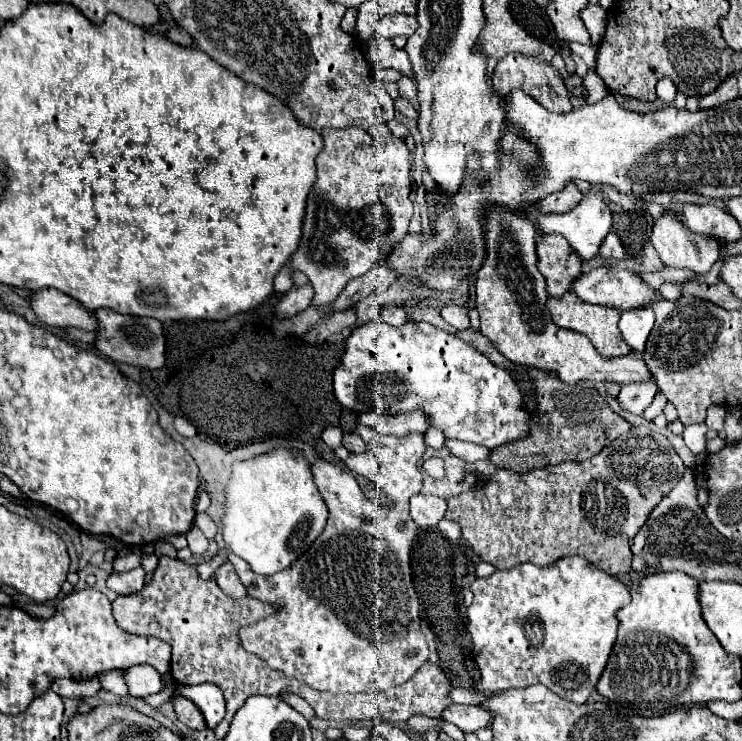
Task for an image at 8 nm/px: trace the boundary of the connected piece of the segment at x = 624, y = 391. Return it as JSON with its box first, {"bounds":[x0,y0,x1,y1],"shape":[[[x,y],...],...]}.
{"bounds":[619,380,657,414],"shape":[[[643,380],[643,384],[623,384],[619,392],[619,402],[625,410],[633,414],[643,414],[643,410],[651,404],[657,394],[655,380]]]}

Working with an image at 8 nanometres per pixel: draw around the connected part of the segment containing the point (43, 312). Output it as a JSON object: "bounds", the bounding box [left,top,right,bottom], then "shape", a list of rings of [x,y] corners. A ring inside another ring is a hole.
{"bounds":[29,288,97,330],"shape":[[[41,288],[31,292],[29,304],[35,316],[47,326],[73,326],[81,330],[97,328],[95,316],[89,310],[85,310],[77,300],[55,288]]]}

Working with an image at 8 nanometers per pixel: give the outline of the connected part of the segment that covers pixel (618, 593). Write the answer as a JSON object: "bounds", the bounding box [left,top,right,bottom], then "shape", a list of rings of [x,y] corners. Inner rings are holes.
{"bounds":[451,556,629,704],"shape":[[[565,556],[551,566],[519,564],[511,570],[497,570],[489,578],[477,578],[471,584],[471,590],[475,596],[467,608],[467,618],[473,640],[473,656],[481,670],[481,682],[473,686],[479,694],[455,688],[451,692],[453,702],[479,704],[489,692],[527,688],[533,684],[543,684],[575,704],[587,702],[599,682],[599,676],[603,674],[617,638],[615,612],[629,602],[629,590],[623,582],[607,576],[607,572],[599,572],[599,568],[581,556]]]}

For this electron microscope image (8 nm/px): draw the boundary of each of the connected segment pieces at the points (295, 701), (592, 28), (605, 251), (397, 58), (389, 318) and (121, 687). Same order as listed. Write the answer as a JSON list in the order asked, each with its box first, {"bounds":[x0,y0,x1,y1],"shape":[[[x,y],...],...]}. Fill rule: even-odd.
[{"bounds":[283,694,317,720],"shape":[[[287,694],[287,696],[283,696],[283,700],[287,700],[297,712],[301,712],[307,720],[315,720],[317,718],[317,714],[315,714],[315,710],[301,698],[301,696],[295,696],[295,694]]]},{"bounds":[580,4,607,44],"shape":[[[588,4],[587,8],[580,12],[593,44],[599,44],[603,34],[605,34],[605,26],[607,26],[607,16],[605,10],[597,5]]]},{"bounds":[599,232,625,260],"shape":[[[609,232],[609,234],[607,234],[607,238],[603,240],[603,246],[601,246],[599,254],[601,254],[603,258],[617,258],[617,260],[621,260],[621,258],[625,256],[625,248],[623,248],[623,244],[621,244],[621,240],[617,238],[615,232]]]},{"bounds":[363,38,413,76],"shape":[[[372,38],[366,41],[363,50],[367,54],[367,60],[376,68],[395,68],[403,76],[413,76],[409,57],[404,49],[396,48],[391,40],[384,38]]]},{"bounds":[383,306,407,326],"shape":[[[387,306],[387,308],[383,308],[383,322],[391,324],[391,326],[401,326],[407,322],[407,314],[401,306]]]},{"bounds":[99,670,128,696],"shape":[[[111,670],[99,675],[102,688],[119,696],[128,695],[128,688],[122,670]]]}]

